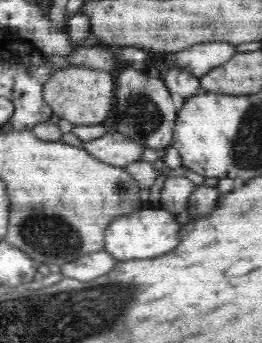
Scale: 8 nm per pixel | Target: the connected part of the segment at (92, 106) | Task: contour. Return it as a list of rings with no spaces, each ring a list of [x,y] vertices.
[[[70,66],[50,72],[45,80],[43,98],[54,114],[76,125],[106,124],[115,105],[115,75],[99,68]]]

